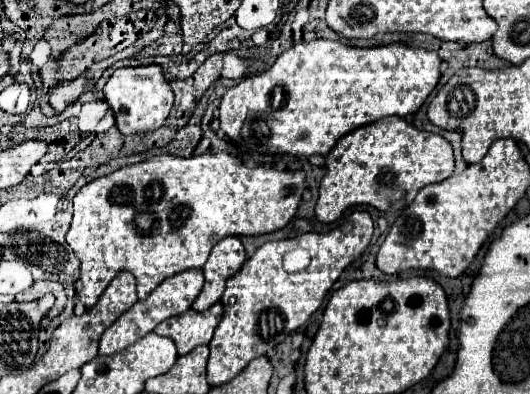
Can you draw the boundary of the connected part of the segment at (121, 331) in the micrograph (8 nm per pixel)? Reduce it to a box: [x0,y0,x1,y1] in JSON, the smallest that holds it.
[99,269,203,355]

